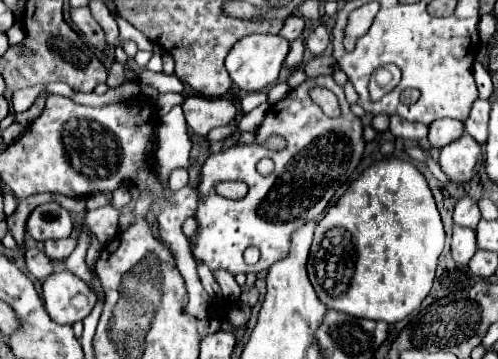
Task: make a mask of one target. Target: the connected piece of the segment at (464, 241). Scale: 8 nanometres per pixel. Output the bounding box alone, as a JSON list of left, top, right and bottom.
[451,225,477,265]

